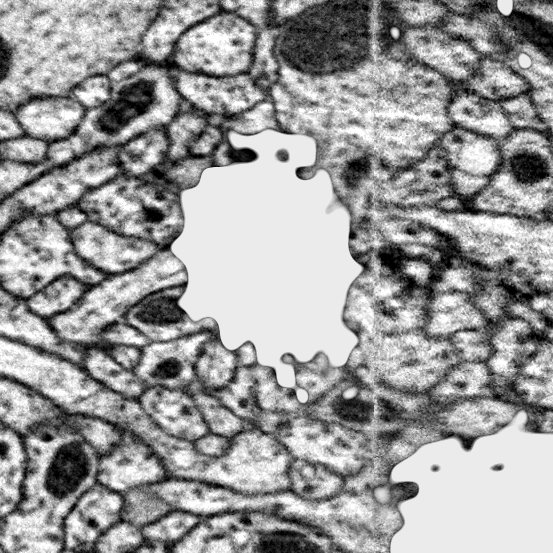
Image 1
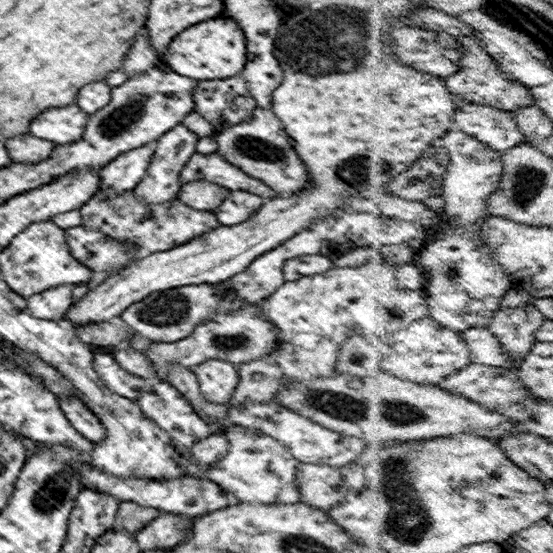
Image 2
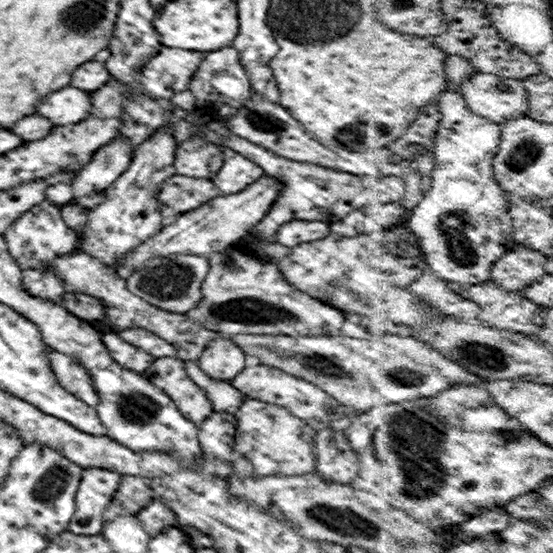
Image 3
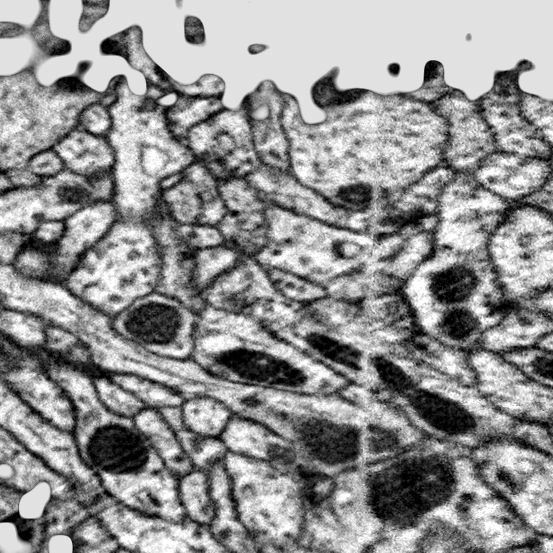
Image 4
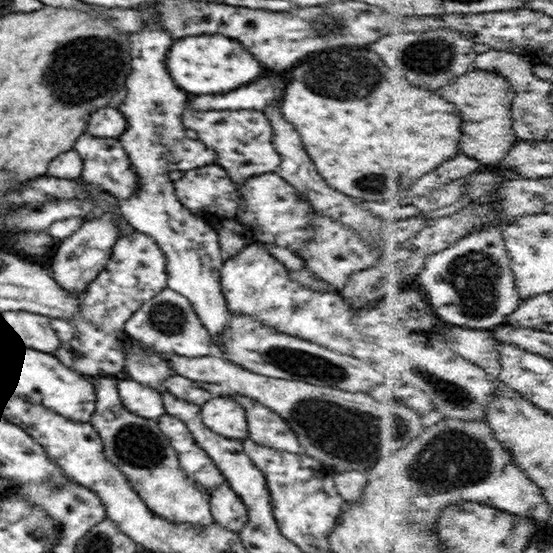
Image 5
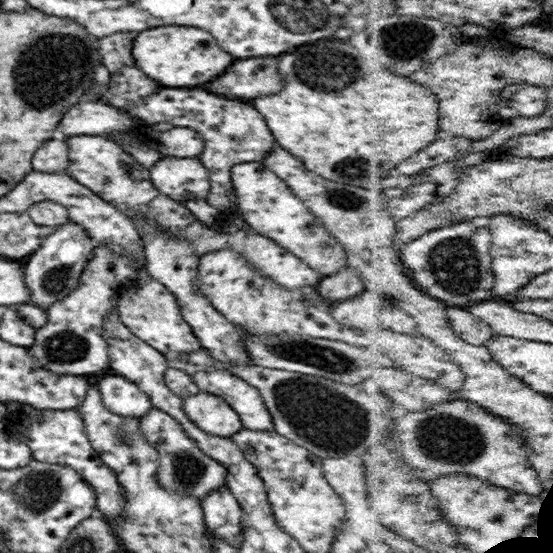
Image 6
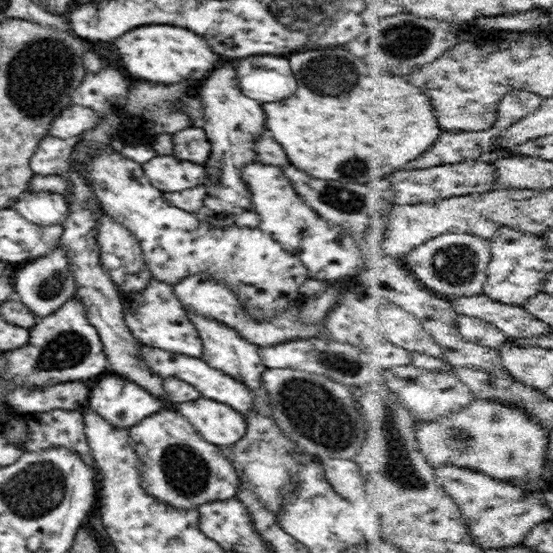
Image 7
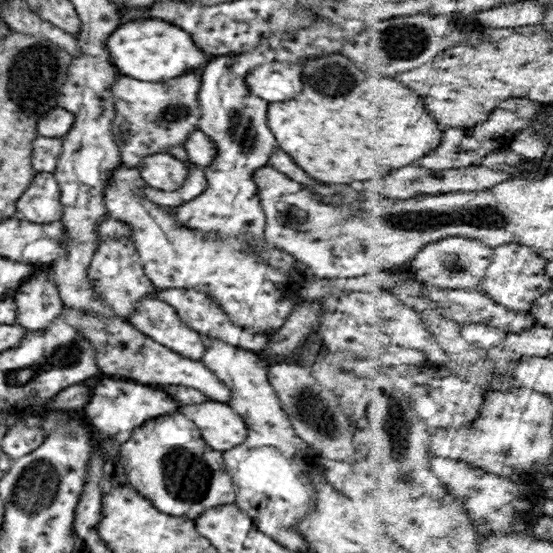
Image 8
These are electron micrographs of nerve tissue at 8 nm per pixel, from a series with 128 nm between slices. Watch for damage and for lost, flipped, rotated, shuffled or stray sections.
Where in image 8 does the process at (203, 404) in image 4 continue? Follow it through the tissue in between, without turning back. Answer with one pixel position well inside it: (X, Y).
(222, 428)

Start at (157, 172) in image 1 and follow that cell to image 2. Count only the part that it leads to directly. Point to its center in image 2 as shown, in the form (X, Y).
(212, 168)

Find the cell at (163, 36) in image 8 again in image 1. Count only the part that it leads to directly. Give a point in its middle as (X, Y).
(223, 46)

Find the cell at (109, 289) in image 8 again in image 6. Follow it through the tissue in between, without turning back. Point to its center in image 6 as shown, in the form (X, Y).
(102, 220)

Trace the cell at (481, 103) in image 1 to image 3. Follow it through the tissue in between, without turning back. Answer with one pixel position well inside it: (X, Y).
(499, 98)

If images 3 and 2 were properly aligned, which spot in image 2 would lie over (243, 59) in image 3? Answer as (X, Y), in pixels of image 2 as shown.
(248, 91)

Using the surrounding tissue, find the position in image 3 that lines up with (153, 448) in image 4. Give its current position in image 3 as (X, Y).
(171, 404)

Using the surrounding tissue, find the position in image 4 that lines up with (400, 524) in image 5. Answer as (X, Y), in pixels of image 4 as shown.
(375, 534)

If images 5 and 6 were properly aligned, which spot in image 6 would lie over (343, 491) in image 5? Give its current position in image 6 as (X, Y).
(332, 477)

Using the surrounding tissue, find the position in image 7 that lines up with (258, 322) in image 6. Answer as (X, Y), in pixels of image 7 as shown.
(258, 322)

